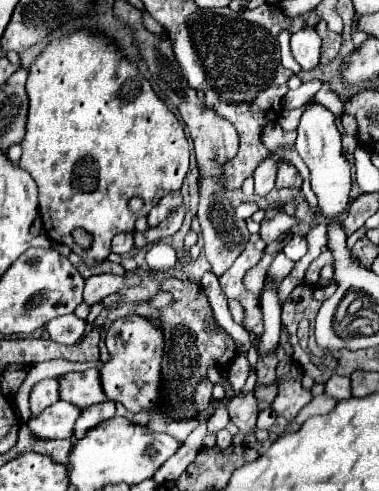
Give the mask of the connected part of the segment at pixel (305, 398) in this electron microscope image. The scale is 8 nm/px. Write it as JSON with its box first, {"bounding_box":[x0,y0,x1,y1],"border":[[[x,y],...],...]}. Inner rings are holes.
{"bounding_box":[273,379,313,421],"border":[[[291,379],[291,381],[281,381],[279,383],[279,393],[277,399],[273,401],[273,411],[281,417],[285,417],[287,421],[295,421],[297,413],[313,399],[309,389],[301,387],[299,379]]]}

